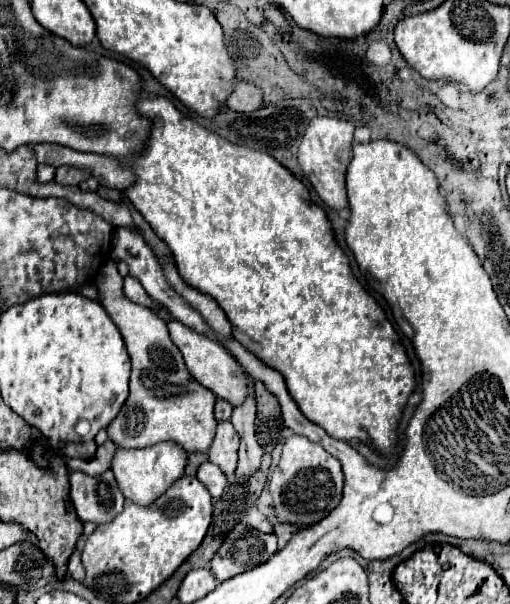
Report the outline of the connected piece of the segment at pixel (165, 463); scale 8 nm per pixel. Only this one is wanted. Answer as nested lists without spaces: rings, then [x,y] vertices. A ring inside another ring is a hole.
[[[159,442],[155,446],[149,448],[141,448],[141,450],[123,450],[117,448],[115,460],[111,464],[111,470],[115,472],[119,490],[123,492],[123,496],[139,506],[149,506],[153,504],[163,492],[167,492],[167,488],[179,480],[185,472],[185,464],[187,464],[187,452],[173,442]]]

